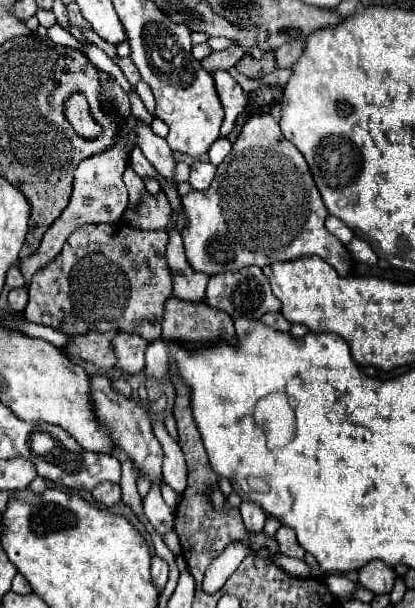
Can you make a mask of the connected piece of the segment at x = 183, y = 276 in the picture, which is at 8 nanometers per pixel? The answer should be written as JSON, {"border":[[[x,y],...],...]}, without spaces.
{"border":[[[175,227],[169,230],[169,246],[167,246],[167,262],[173,274],[173,294],[181,300],[201,302],[205,300],[205,286],[209,276],[193,270],[185,258],[181,234]]]}

